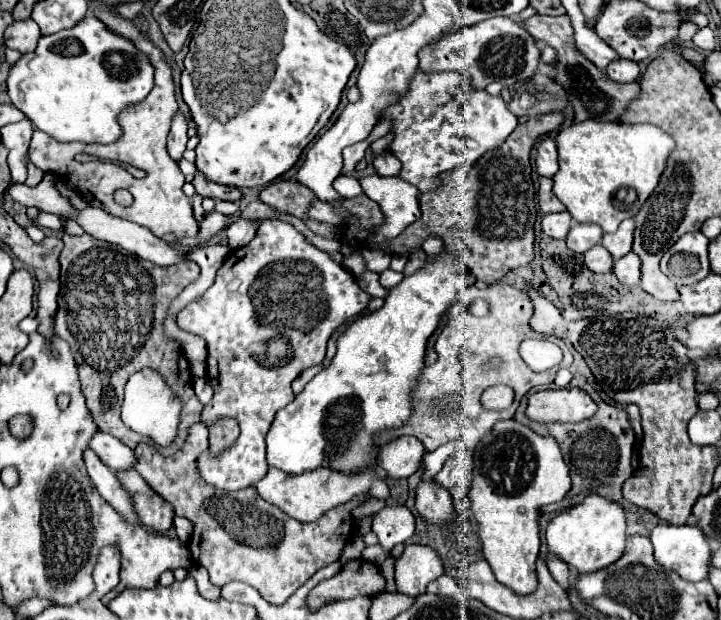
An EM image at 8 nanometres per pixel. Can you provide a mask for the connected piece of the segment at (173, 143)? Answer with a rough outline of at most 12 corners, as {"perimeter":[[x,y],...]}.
{"perimeter":[[181,112],[171,120],[167,152],[179,160],[185,152],[187,120]]}

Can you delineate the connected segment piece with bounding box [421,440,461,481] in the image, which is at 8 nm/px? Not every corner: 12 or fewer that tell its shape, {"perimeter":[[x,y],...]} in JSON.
{"perimeter":[[459,440],[443,444],[435,452],[423,456],[425,472],[421,480],[443,468],[455,450],[461,448]]}

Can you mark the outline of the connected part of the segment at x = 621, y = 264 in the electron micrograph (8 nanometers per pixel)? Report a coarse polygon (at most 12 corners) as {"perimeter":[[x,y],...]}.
{"perimeter":[[635,252],[615,260],[613,272],[621,284],[635,286],[641,280]]}

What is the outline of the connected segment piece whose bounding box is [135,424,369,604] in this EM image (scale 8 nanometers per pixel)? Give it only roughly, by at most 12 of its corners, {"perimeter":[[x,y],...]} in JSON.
{"perimeter":[[207,428],[135,470],[193,522],[215,586],[283,600],[339,560],[351,510],[303,524],[257,496],[209,488]]}

